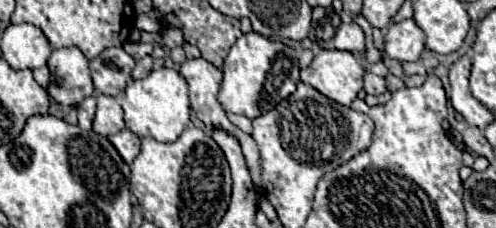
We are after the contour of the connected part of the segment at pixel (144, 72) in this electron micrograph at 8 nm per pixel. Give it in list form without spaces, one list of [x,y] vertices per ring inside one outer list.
[[[146,56],[146,58],[142,58],[140,62],[136,62],[136,68],[132,70],[132,80],[138,80],[138,78],[148,76],[150,70],[152,70],[152,58]]]

